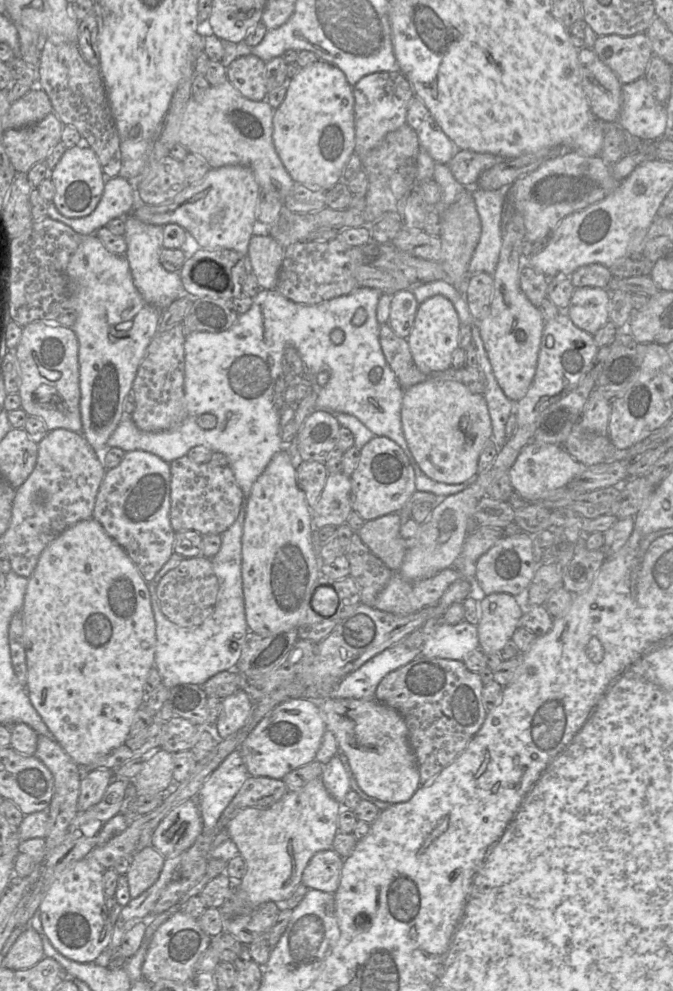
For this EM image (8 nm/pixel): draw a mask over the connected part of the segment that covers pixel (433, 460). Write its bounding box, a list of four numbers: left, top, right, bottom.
[401,379,492,484]

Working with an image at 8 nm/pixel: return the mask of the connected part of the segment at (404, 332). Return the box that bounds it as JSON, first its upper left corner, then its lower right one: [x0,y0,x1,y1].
[388,290,419,339]

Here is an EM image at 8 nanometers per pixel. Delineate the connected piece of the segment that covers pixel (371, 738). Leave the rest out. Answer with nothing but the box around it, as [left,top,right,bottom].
[315,698,420,804]

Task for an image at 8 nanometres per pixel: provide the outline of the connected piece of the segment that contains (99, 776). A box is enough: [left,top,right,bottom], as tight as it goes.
[78,768,113,811]

